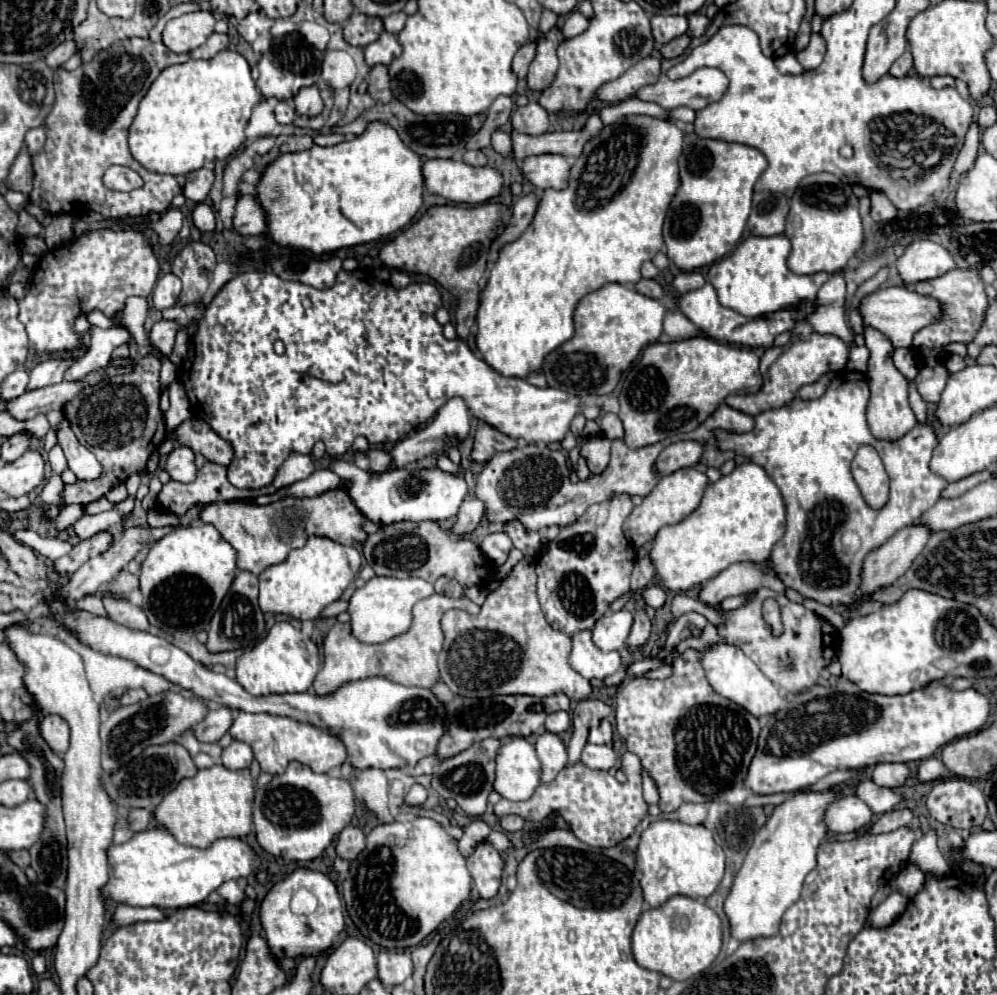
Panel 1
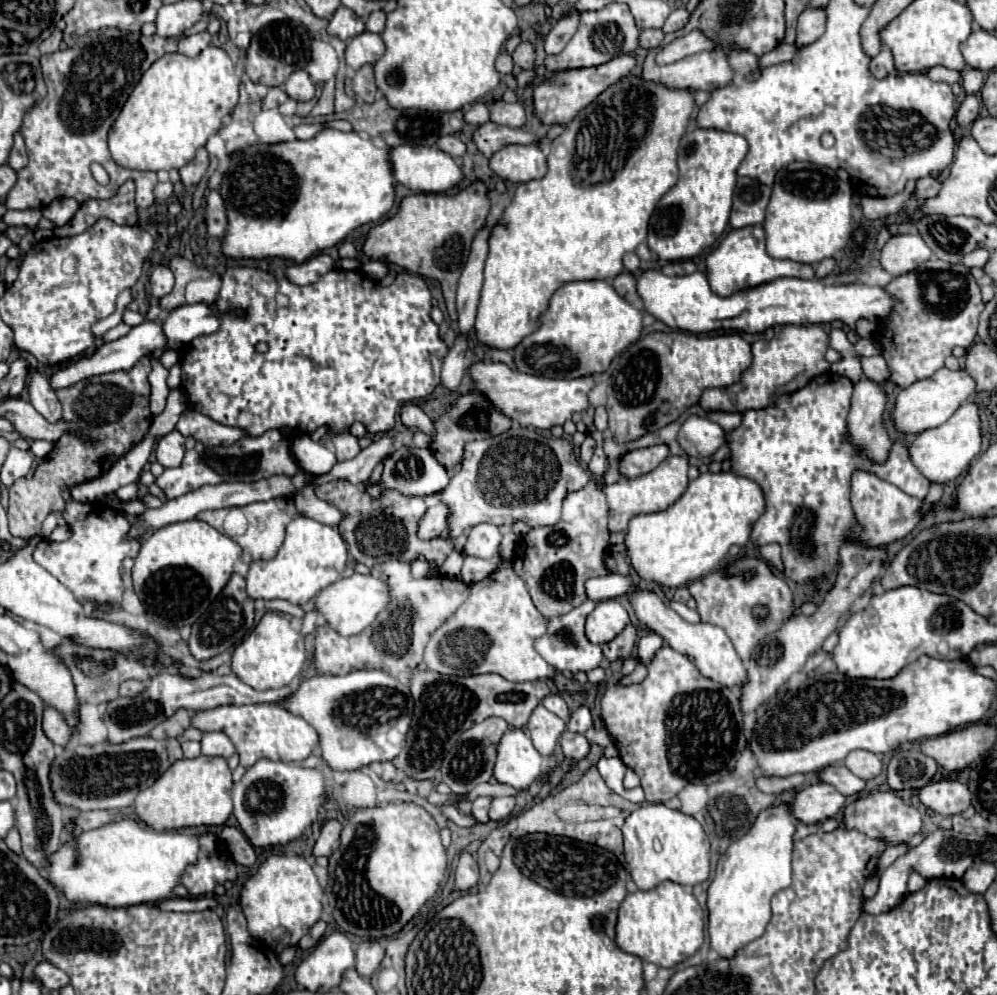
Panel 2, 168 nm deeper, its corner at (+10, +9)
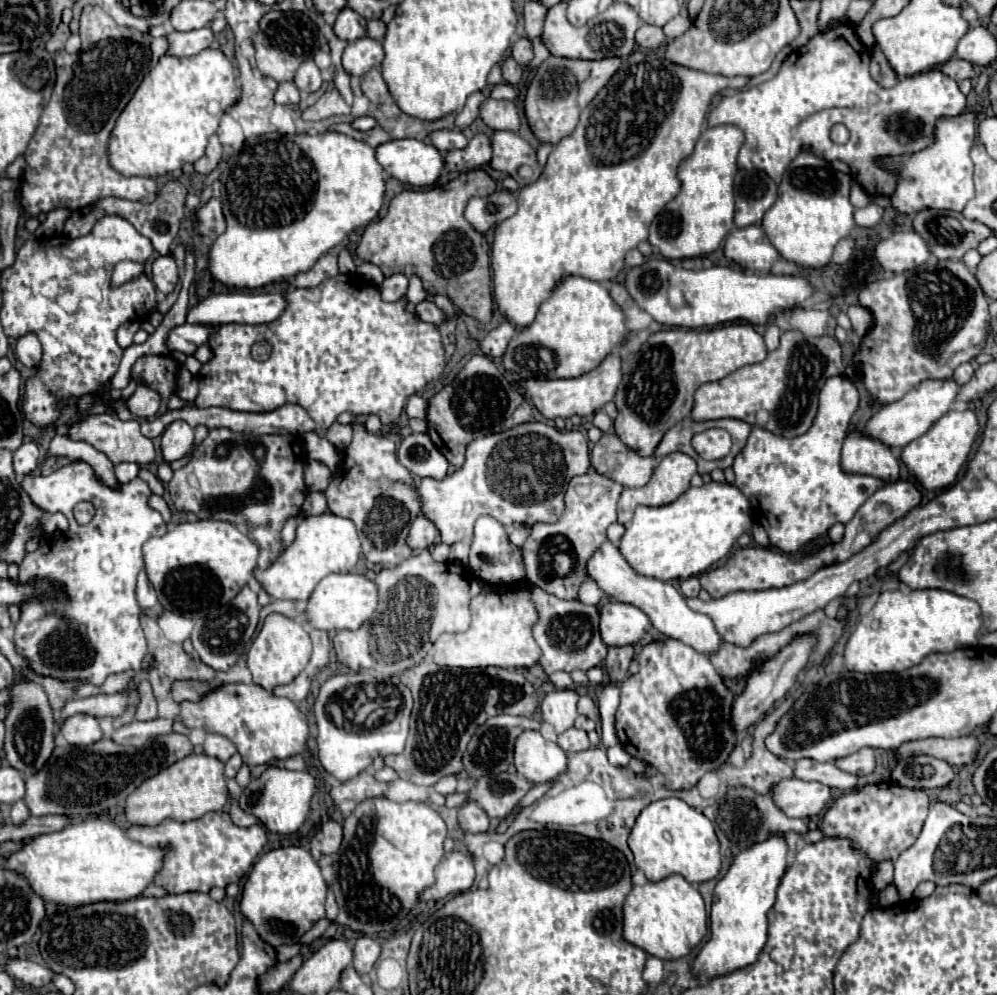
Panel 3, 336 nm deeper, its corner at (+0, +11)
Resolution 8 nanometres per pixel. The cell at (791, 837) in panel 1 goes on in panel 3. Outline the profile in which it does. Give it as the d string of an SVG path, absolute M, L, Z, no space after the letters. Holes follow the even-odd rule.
M770 835L766 841L756 843L748 847L746 851L740 851L726 875L718 881L714 889L714 901L710 909L710 941L700 949L698 957L692 963L692 971L696 975L716 977L720 973L730 973L732 969L742 969L744 965L752 965L758 959L758 953L762 951L768 935L768 911L774 907L776 901L776 889L780 885L780 879L784 877L788 867L788 843L784 835Z

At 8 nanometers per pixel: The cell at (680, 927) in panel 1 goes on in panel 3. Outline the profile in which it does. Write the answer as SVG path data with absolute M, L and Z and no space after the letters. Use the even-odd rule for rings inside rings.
M682 875L634 887L624 901L624 939L658 959L686 957L708 931L706 905L700 891Z

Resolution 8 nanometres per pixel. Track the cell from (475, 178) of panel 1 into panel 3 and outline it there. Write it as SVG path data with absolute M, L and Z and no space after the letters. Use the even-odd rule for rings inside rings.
M416 139L386 141L376 147L376 159L390 177L414 187L434 185L446 169L444 155Z

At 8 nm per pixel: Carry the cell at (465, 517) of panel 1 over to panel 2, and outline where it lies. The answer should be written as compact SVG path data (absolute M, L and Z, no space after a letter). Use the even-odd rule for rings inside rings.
M438 503L434 507L428 507L422 519L418 521L418 537L428 541L434 537L440 537L446 533L446 517L448 517L448 507Z

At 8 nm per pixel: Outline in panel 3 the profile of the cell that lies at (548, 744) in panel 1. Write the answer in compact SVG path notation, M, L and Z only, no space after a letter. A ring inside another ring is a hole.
M554 691L554 693L548 693L542 699L542 705L540 705L542 721L550 723L556 729L558 735L564 733L566 729L574 727L574 721L578 717L576 701L578 701L578 693L576 691Z

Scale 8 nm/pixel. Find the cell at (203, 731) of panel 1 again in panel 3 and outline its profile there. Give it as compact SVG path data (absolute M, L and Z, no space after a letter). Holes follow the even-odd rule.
M156 717L150 721L132 721L132 723L116 729L112 735L112 741L122 743L122 745L140 747L142 741L146 741L150 737L172 733L172 725L174 725L174 719L162 719L162 717Z

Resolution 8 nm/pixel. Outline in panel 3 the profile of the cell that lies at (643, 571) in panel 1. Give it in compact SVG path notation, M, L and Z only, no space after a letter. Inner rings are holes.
M534 589L532 591L532 601L540 613L540 621L534 625L532 633L536 637L536 643L542 649L542 659L540 659L540 667L546 673L554 673L554 671L588 671L592 667L598 667L604 663L606 659L606 645L600 639L600 633L574 633L574 629L578 627L592 627L598 625L598 617L596 617L596 609L594 607L582 607L580 611L572 613L572 605L576 605L578 601L560 601L558 597L552 597L550 593L544 593L542 589Z

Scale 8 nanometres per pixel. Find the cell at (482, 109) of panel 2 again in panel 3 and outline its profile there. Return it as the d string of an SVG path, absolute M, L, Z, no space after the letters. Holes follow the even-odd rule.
M472 93L464 105L464 109L456 115L456 127L466 129L480 117L480 105L486 101L484 93Z

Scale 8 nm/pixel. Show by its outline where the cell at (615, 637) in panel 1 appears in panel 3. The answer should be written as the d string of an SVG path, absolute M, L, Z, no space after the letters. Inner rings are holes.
M608 601L600 609L600 635L606 645L634 645L646 633L648 617L634 605Z

